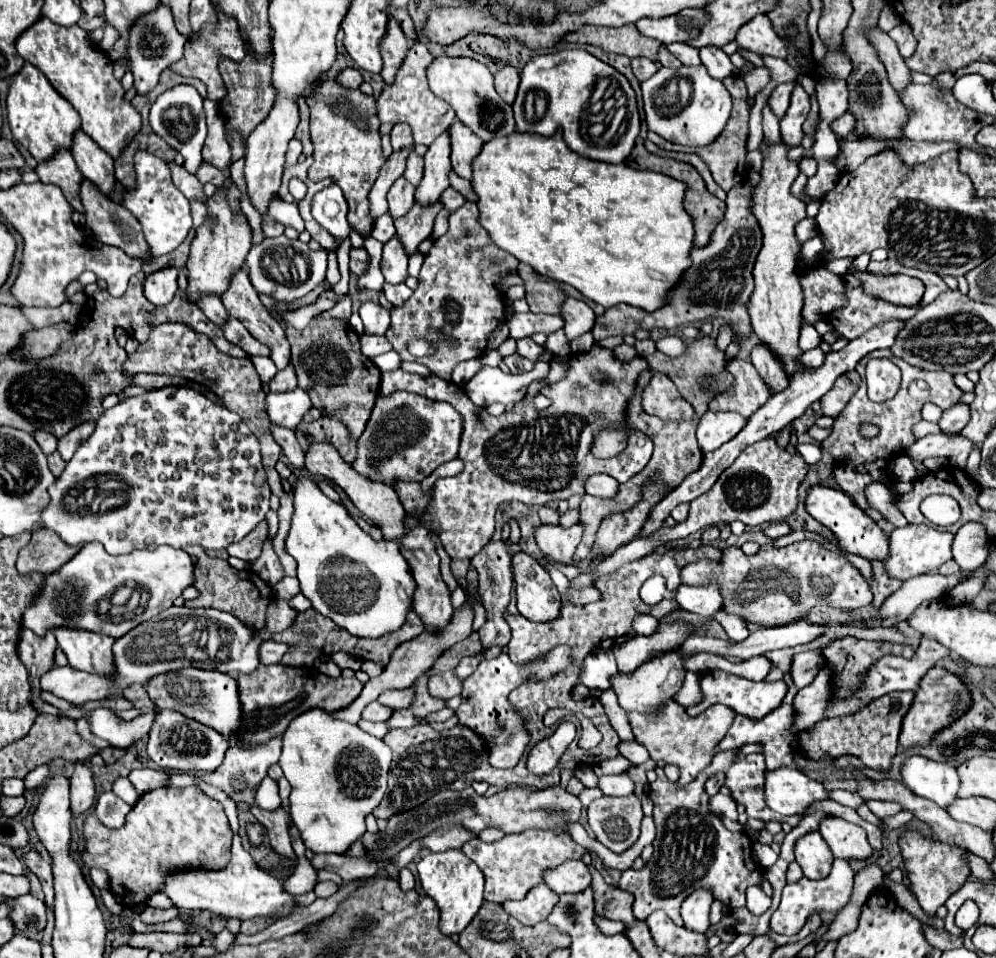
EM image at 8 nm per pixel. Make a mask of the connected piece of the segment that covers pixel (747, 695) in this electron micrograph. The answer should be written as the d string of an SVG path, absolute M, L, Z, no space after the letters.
M720 669L700 673L700 675L698 675L698 685L700 685L700 691L702 691L702 701L700 701L698 705L692 705L692 707L686 709L690 715L698 715L698 713L702 713L706 707L716 705L716 703L722 703L722 705L734 709L736 713L748 715L748 717L752 717L752 719L760 719L762 715L766 715L766 713L770 713L772 709L776 709L776 707L782 703L784 695L786 695L786 683L784 683L784 681L774 681L774 683L758 681L758 683L756 683L756 681L744 679L744 677L738 677L738 675L720 671Z

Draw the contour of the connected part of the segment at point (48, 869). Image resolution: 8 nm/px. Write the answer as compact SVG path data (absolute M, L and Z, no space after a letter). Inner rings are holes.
M30 849L26 855L26 863L28 867L38 875L40 883L42 883L42 889L44 889L44 895L46 895L46 905L52 907L54 905L54 877L52 877L52 865L46 863L40 853L36 849Z

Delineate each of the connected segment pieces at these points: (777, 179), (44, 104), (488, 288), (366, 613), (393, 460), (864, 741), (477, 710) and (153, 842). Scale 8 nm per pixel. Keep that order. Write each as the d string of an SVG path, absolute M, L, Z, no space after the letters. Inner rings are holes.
M766 145L760 147L764 155L762 163L762 181L754 189L754 217L760 223L760 229L764 233L764 243L758 253L756 265L754 265L754 295L750 297L750 321L754 327L754 333L760 337L762 343L770 343L778 355L782 355L782 361L788 367L788 375L802 369L798 365L798 357L802 355L798 347L798 335L800 335L800 311L802 311L802 289L798 283L798 275L794 271L796 255L798 255L798 241L794 235L794 227L806 219L806 205L796 199L790 193L790 185L798 175L798 163L790 161L786 151L788 147L774 147L774 151L766 151Z
M28 61L10 79L10 89L6 95L6 111L14 139L24 149L28 149L36 161L48 159L48 155L52 155L60 147L70 149L72 135L76 129L80 129L80 119L74 107L50 85L46 75Z
M466 201L458 211L450 215L448 233L434 241L418 275L418 287L414 295L400 307L394 307L390 329L386 339L402 361L416 361L426 365L436 377L452 381L452 369L472 357L480 357L486 351L488 335L506 321L506 297L500 283L516 271L520 261L506 251L498 249L494 241L478 227L478 207ZM438 329L446 329L448 335L458 339L458 347L440 345L432 357L416 359L408 353L408 341L428 339L438 341L434 335Z
M310 477L298 479L294 487L294 517L286 537L286 551L298 563L298 581L302 593L312 601L312 607L318 613L330 617L338 627L356 637L382 637L386 633L398 631L404 625L406 615L412 609L416 581L406 559L400 555L400 543L386 539L374 541L358 527L346 507L330 501Z
M408 391L380 395L358 439L358 455L352 469L388 487L396 487L400 481L422 481L436 467L458 457L462 429L462 415L446 401L432 401Z
M896 691L882 695L862 707L856 713L836 717L836 719L820 719L812 727L798 733L800 745L810 759L820 759L824 753L838 759L840 755L856 755L864 765L874 769L888 769L890 761L898 749L898 735L902 729L902 719L906 717L910 705L914 701L914 691Z
M556 645L554 649L548 651L548 655L538 657L530 663L514 663L502 651L494 659L482 659L476 671L464 681L464 689L460 693L462 705L456 709L456 717L462 725L478 731L486 739L486 745L490 747L490 763L494 763L494 767L502 767L502 769L514 767L528 743L526 729L522 727L522 717L512 711L508 703L508 693L520 687L522 683L526 683L528 679L546 681L556 673L564 671L572 663L574 663L574 647L570 645Z
M160 787L144 793L126 815L126 823L118 829L102 825L94 811L88 813L84 821L84 841L86 849L80 853L84 865L88 869L104 869L116 901L122 907L136 907L162 891L162 877L168 875L168 869L224 869L230 861L232 829L224 807L200 789Z

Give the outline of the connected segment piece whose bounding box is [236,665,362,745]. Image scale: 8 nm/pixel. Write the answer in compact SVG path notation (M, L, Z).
M260 665L254 675L238 675L238 691L242 695L242 709L246 711L246 731L250 731L250 739L254 739L254 745L268 743L270 739L282 735L282 731L288 727L290 719L298 717L302 711L322 707L328 713L346 709L362 691L362 683L352 677L328 677L320 673L316 667L286 667L286 665Z

